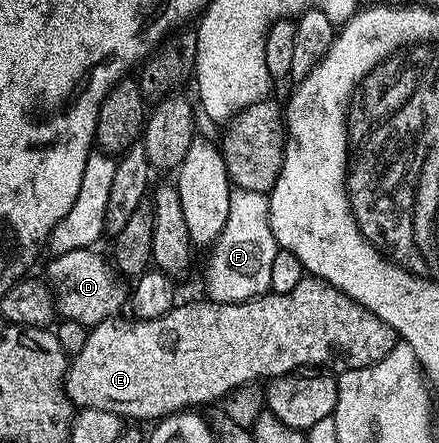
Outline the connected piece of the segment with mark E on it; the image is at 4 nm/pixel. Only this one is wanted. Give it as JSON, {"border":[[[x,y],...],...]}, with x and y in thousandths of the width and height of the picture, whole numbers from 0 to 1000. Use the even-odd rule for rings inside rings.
{"border":[[[718,621],[688,623],[665,657],[599,661],[576,679],[501,684],[462,675],[433,679],[426,688],[399,686],[364,720],[278,722],[276,713],[251,716],[198,749],[191,792],[166,806],[155,824],[153,887],[171,916],[255,928],[280,946],[308,941],[314,950],[342,953],[390,932],[460,919],[451,914],[476,916],[528,883],[528,874],[588,865],[690,828],[731,828],[743,837],[838,828],[875,810],[911,770],[897,740],[875,720],[768,646],[752,643],[740,628]]]}

